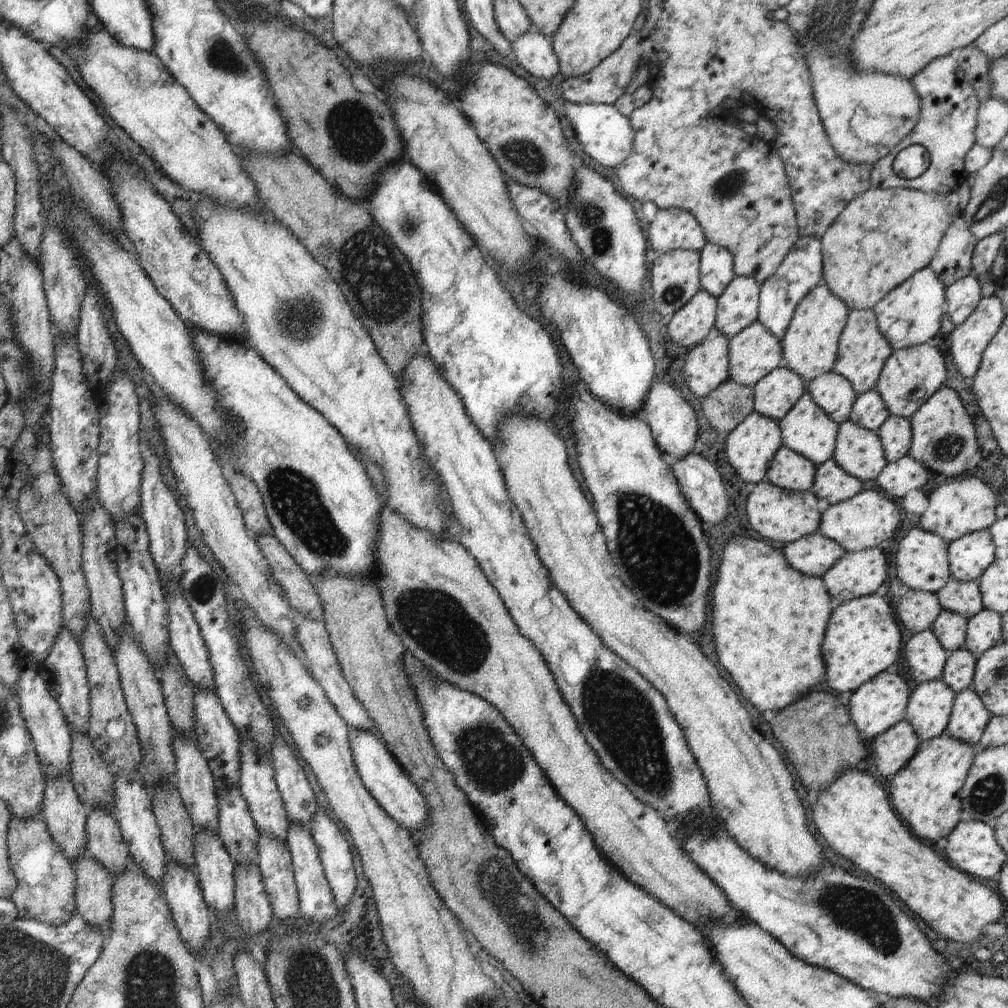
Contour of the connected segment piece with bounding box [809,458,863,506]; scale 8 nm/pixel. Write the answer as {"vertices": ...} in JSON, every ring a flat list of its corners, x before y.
{"vertices":[[833,458,819,464,809,490,825,506,844,502,862,491,860,479,849,475]]}

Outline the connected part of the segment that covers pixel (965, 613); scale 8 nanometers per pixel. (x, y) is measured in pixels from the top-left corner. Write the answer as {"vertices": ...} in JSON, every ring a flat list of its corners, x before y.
{"vertices":[[950,578,937,595,942,608,955,612,966,620,984,609,978,581,962,582]]}

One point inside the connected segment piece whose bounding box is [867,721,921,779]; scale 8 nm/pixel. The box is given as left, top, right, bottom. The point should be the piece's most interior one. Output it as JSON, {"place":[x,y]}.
{"place":[891,750]}

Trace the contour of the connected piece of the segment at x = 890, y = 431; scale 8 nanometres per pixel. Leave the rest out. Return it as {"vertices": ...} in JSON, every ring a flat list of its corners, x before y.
{"vertices":[[890,415,876,433,881,438,884,454,888,463,894,462,909,454,913,437,910,418]]}

